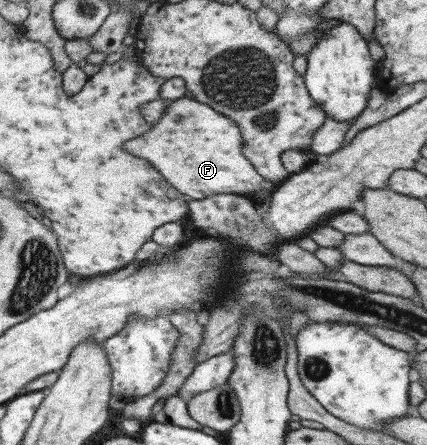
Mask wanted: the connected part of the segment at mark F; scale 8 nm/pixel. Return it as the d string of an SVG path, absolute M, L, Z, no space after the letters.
M189 96L169 101L163 112L148 132L124 142L122 150L148 160L180 194L198 200L212 194L254 194L270 186L244 158L242 137L233 120Z

